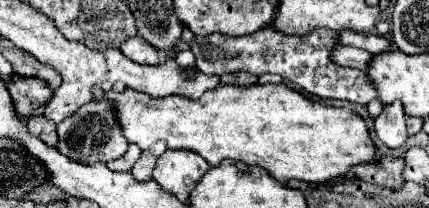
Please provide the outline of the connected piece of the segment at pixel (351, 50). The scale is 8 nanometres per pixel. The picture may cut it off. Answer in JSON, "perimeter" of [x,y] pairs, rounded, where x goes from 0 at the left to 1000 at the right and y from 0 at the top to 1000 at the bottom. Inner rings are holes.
{"perimeter":[[[797,221],[797,231],[783,231],[774,250],[774,288],[783,308],[802,308],[802,317],[816,317],[816,327],[834,327],[834,337],[858,337],[858,288],[867,288],[867,260],[853,250],[853,240],[839,240],[839,231],[825,231],[825,221]]]}

